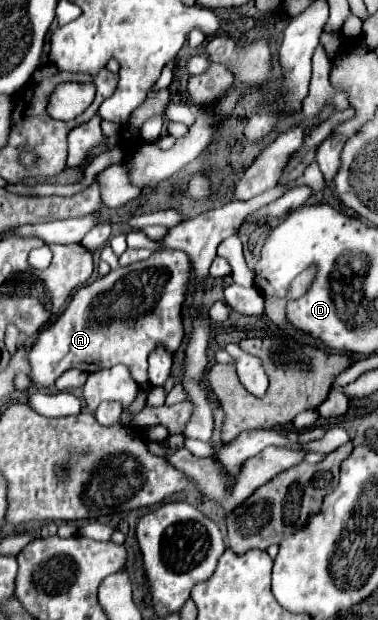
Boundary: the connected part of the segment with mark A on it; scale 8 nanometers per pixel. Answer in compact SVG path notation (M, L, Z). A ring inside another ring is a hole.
M161 250L143 262L135 262L131 266L111 270L107 276L97 278L93 284L79 288L75 292L73 300L69 302L67 310L57 318L57 322L51 324L49 328L45 328L37 336L33 348L27 356L29 366L31 366L31 370L29 370L31 382L37 388L41 388L41 386L47 388L65 370L69 370L73 366L77 370L97 372L101 368L125 364L131 370L133 380L141 386L141 394L137 394L137 402L133 402L133 406L129 406L129 410L125 410L117 422L117 426L127 428L129 418L133 416L133 410L141 410L141 406L145 404L147 392L149 392L149 382L147 382L147 358L149 358L149 354L157 346L163 346L165 350L171 350L171 352L175 352L181 346L181 340L183 340L181 304L183 304L185 290L187 290L189 282L191 282L191 264L189 264L187 254L181 250Z

